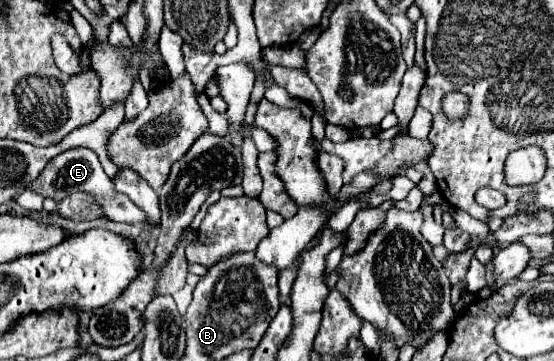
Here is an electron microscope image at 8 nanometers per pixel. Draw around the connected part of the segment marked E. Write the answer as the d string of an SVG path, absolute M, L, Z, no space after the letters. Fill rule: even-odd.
M75 147L75 149L67 149L67 151L59 153L55 159L51 159L51 163L47 163L43 173L39 173L39 177L27 185L27 189L31 189L33 193L37 193L41 197L49 197L57 203L61 199L69 197L71 193L89 193L95 197L97 205L101 207L101 211L107 219L143 227L143 211L139 211L139 207L135 207L135 203L131 203L131 199L127 199L125 193L115 191L115 183L105 175L97 155L87 147Z

